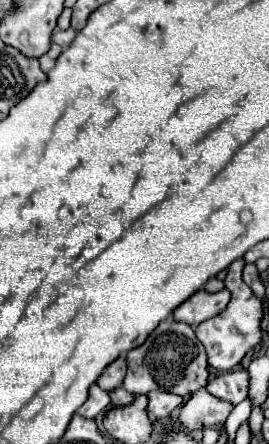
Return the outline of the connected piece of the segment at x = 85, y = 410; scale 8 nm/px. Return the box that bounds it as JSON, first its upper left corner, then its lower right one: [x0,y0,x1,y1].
[77,383,111,419]

